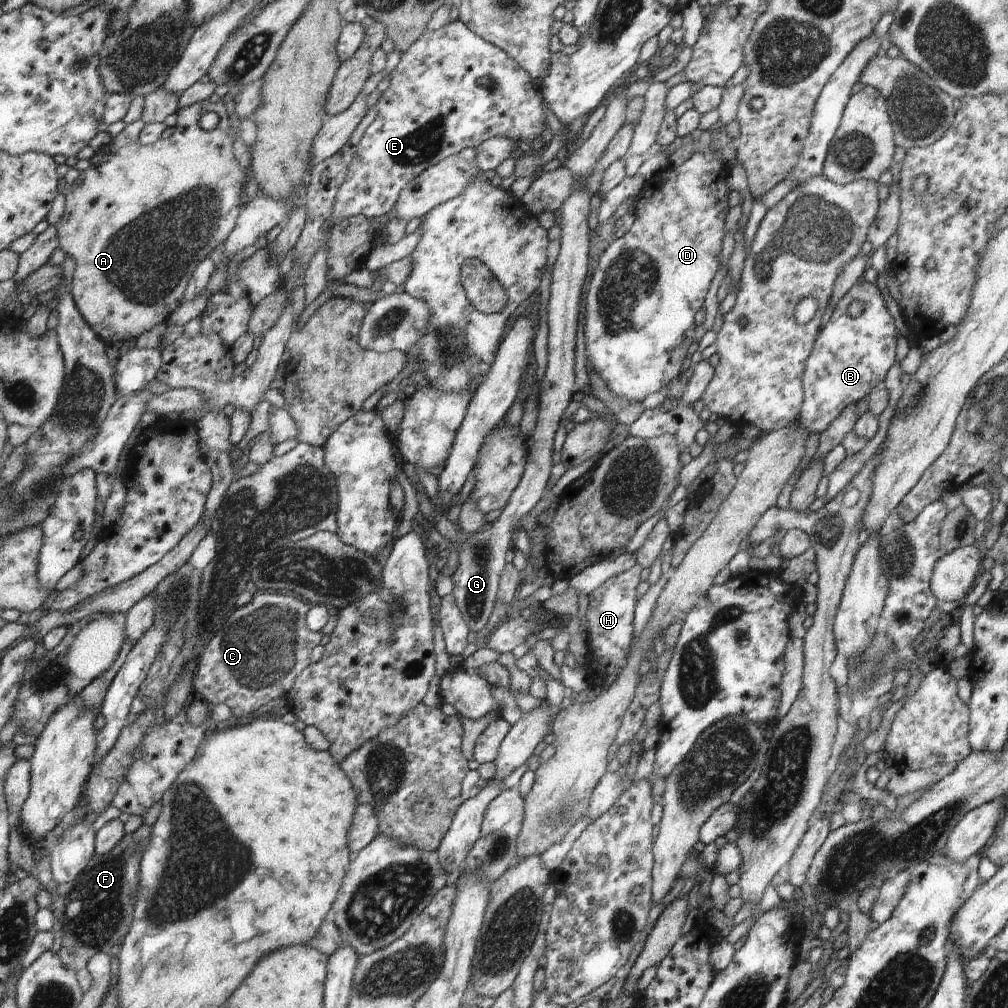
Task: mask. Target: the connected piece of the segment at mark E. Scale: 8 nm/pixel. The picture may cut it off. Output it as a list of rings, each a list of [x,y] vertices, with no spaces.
[[[462,21],[449,22],[445,27],[436,29],[435,31],[424,31],[420,38],[412,43],[408,50],[402,55],[400,62],[393,68],[388,76],[390,78],[390,86],[386,89],[377,101],[378,114],[374,121],[366,128],[364,136],[359,140],[356,147],[356,154],[349,164],[346,180],[340,185],[335,203],[333,206],[333,224],[340,219],[347,219],[356,215],[364,215],[369,219],[374,216],[382,216],[386,214],[394,204],[399,200],[399,194],[402,189],[414,180],[421,172],[427,168],[438,164],[446,157],[455,155],[464,149],[475,149],[485,140],[492,137],[510,137],[515,141],[528,140],[528,142],[541,136],[545,128],[545,116],[547,110],[542,107],[540,92],[535,86],[531,76],[514,60],[508,56],[501,48],[493,45],[491,42],[480,38],[472,29],[469,29]]]

